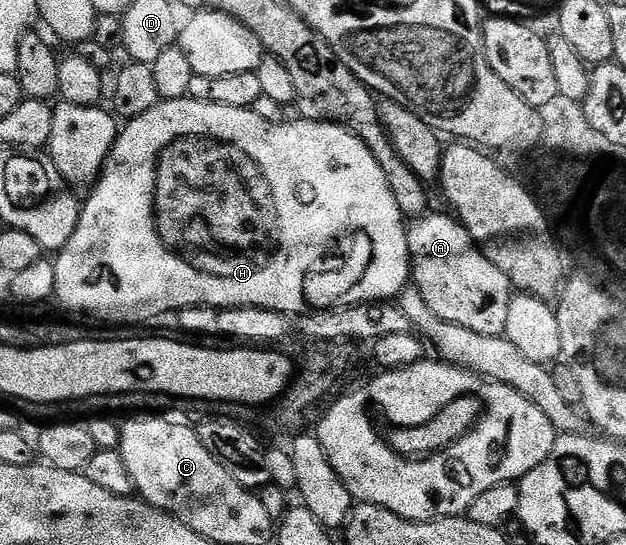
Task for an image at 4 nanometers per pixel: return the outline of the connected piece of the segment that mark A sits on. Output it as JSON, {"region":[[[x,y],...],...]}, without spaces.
{"region":[[[432,211],[413,220],[407,230],[408,255],[412,258],[410,277],[418,291],[422,291],[426,307],[430,307],[438,319],[458,327],[470,327],[470,331],[478,331],[478,335],[504,336],[513,287],[506,275],[490,263],[459,220]]]}

